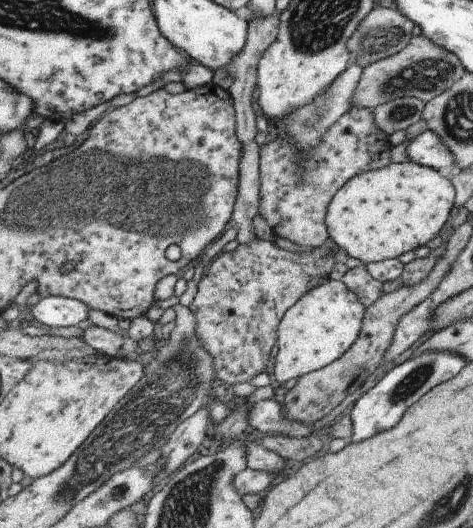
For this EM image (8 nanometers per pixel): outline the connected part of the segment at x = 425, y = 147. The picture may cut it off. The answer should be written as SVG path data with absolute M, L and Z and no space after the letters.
M426 129L416 140L412 140L407 147L407 154L410 160L436 170L456 166L456 156L432 129Z

